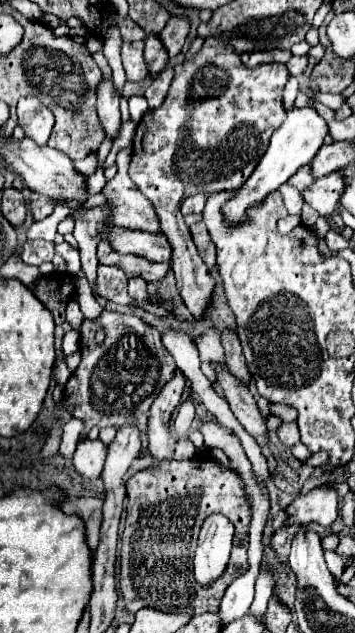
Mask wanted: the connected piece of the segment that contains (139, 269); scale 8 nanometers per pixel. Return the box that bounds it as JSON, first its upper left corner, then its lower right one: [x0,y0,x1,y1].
[99,252,170,282]

